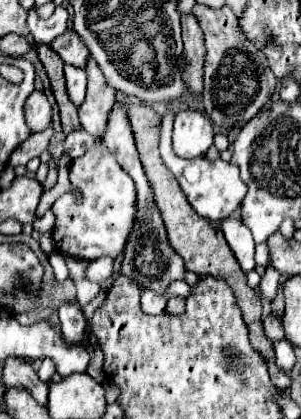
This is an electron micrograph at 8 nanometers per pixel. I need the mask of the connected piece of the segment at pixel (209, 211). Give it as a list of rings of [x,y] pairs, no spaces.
[[[168,109],[162,115],[162,135],[160,135],[160,155],[166,161],[166,167],[174,173],[178,185],[182,187],[184,195],[188,197],[192,209],[212,221],[224,221],[228,219],[234,209],[240,207],[242,197],[246,195],[248,187],[240,177],[240,169],[232,163],[226,163],[222,159],[216,159],[214,163],[208,161],[206,157],[194,157],[194,159],[184,159],[178,157],[172,149],[172,121],[174,121],[174,111]]]

